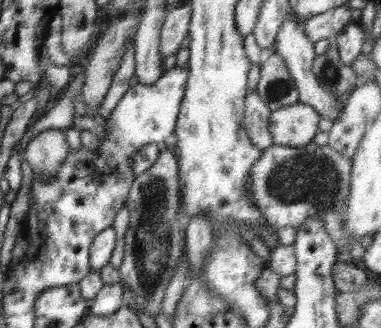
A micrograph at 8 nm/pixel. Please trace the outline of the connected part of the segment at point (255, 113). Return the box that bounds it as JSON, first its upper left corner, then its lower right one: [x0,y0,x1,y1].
[243,90,273,151]

